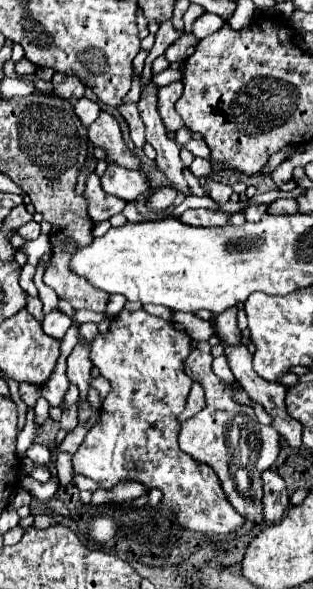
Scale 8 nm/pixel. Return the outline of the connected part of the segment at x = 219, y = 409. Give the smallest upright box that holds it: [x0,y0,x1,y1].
[179,343,279,523]

